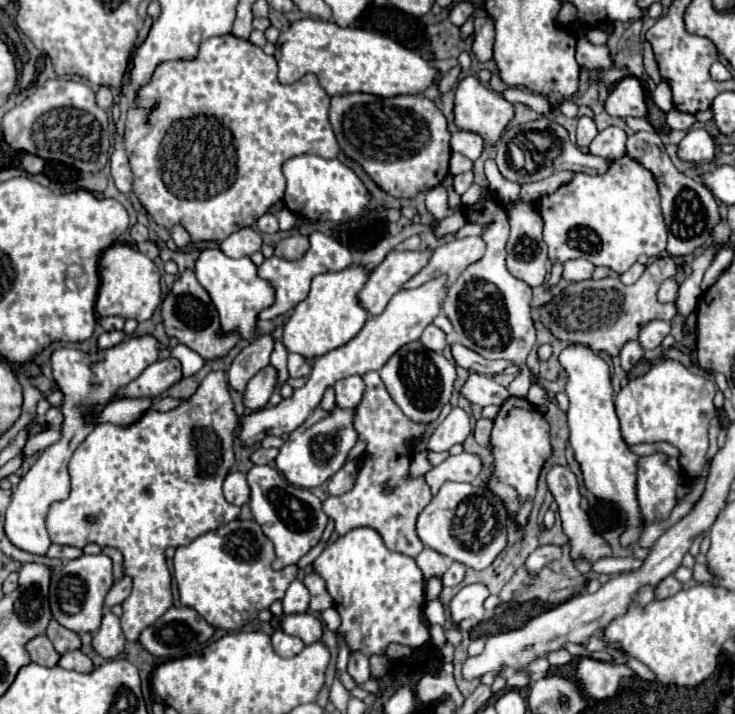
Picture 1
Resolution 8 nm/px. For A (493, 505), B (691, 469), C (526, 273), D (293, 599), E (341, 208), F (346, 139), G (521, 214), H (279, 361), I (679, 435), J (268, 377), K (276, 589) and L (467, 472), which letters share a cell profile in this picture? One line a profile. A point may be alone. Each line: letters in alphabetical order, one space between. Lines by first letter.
A
B I
C G
D
E
F
H
J
K
L

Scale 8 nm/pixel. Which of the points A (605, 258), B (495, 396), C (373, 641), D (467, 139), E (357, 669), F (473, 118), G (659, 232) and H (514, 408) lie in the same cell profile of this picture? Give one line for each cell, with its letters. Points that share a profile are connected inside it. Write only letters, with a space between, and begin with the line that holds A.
A G
B
C
D
E
F
H

